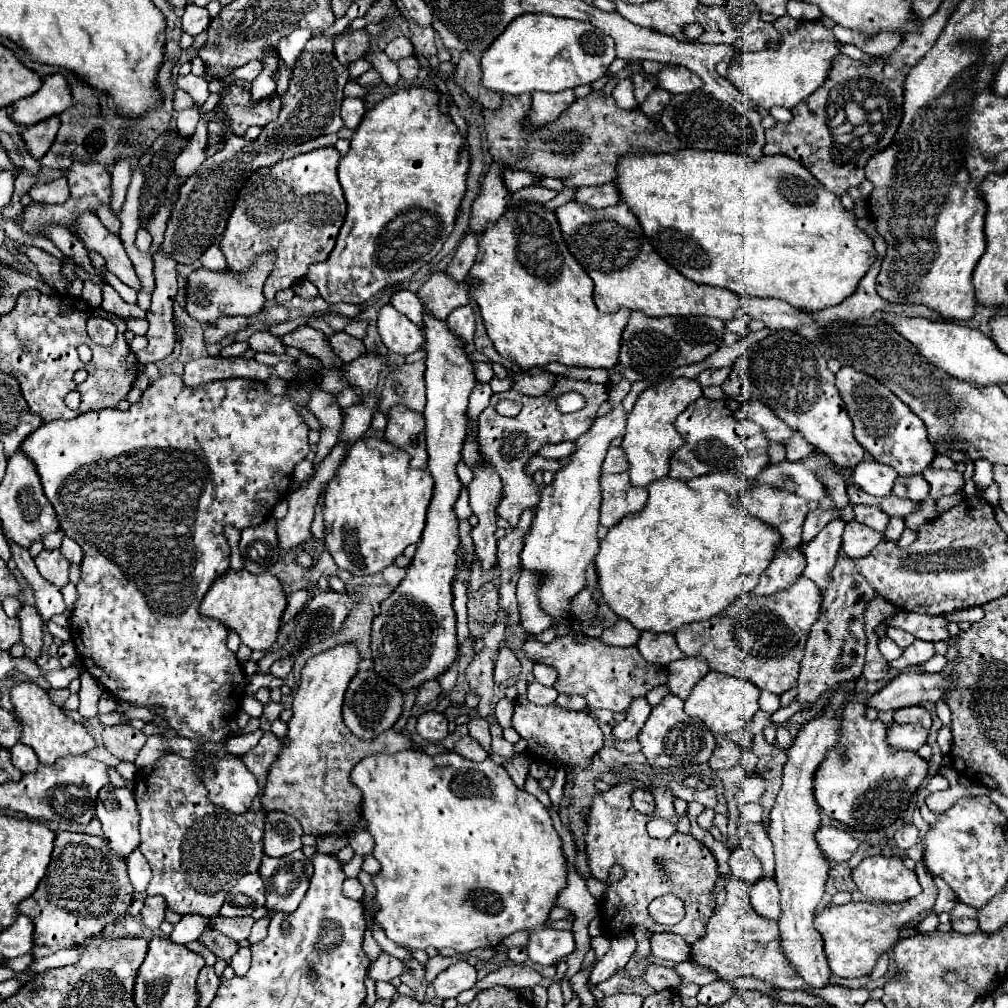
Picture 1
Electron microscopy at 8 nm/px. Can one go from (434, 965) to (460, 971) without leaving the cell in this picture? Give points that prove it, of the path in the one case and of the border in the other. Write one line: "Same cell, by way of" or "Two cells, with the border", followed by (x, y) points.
Two cells, with the border (431, 985), (436, 979), (436, 976), (438, 976), (438, 974), (440, 974), (442, 970), (446, 970), (446, 968), (454, 964), (454, 962), (464, 960)

